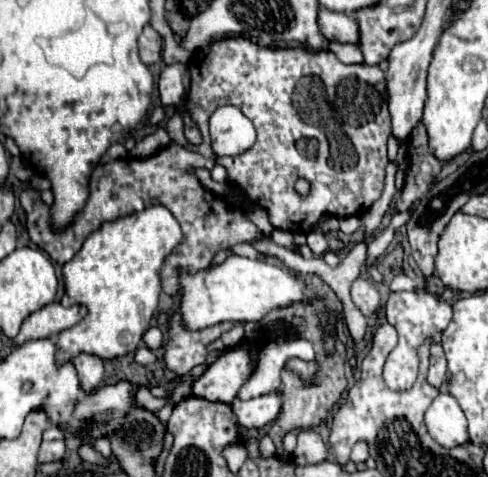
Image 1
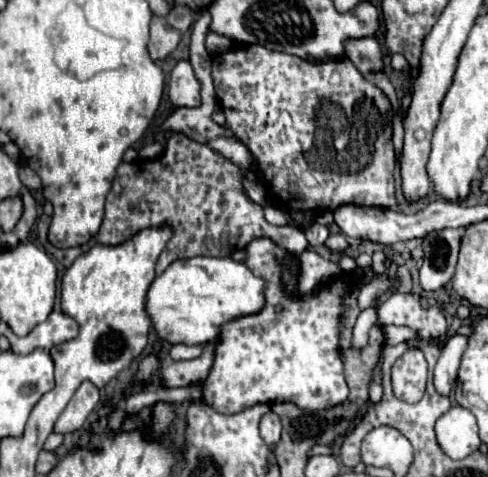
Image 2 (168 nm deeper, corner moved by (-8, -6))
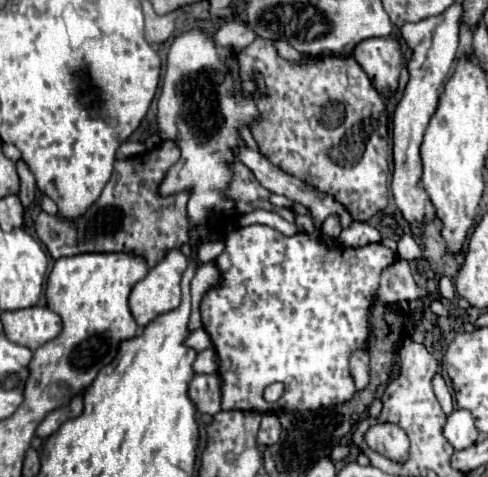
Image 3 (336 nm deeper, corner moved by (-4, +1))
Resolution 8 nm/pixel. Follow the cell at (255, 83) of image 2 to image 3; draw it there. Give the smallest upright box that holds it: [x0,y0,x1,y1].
[238,38,388,222]

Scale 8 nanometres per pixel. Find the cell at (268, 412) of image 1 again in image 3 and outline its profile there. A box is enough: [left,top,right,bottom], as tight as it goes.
[258,414,280,446]

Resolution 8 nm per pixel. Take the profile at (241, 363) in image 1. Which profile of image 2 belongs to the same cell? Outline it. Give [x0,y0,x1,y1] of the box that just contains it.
[204,237,358,415]

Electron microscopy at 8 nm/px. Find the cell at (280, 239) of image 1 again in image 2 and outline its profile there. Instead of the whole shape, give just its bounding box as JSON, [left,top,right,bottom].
[38,133,308,275]

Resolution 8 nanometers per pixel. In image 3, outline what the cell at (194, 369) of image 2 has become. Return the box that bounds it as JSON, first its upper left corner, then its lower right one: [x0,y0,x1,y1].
[194,348,218,374]

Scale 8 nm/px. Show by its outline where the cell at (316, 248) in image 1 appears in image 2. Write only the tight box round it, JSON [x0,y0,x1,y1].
[326,233,348,253]

